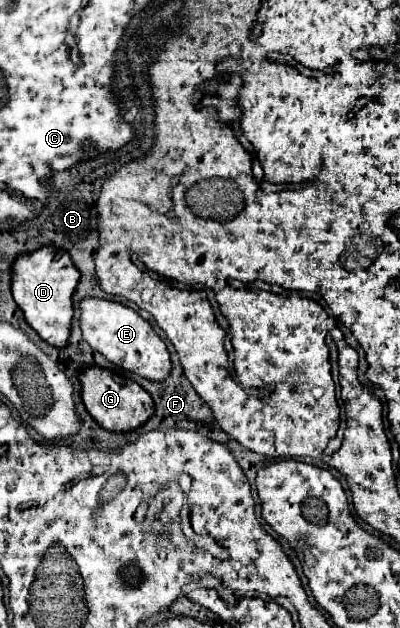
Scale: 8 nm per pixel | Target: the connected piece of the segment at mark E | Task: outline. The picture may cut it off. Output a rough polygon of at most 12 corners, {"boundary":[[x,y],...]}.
{"boundary":[[83,299],[83,339],[149,381],[171,373],[169,351],[141,315]]}

